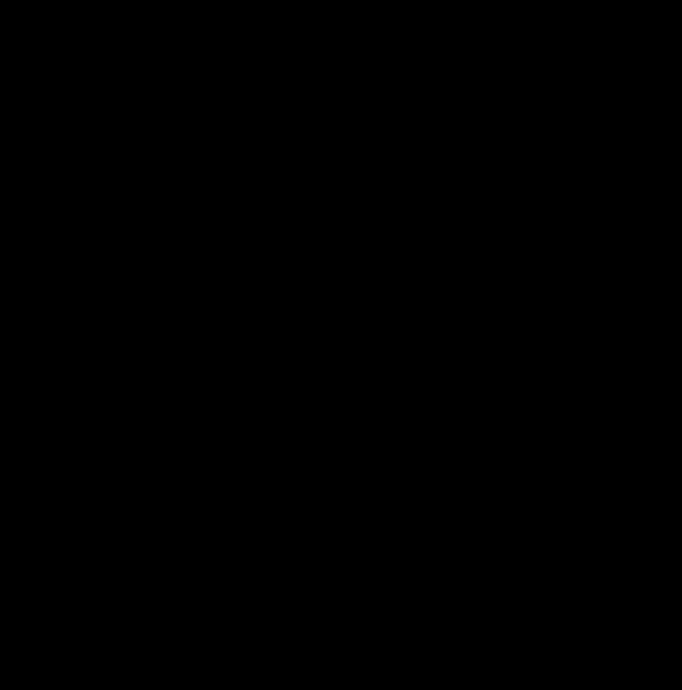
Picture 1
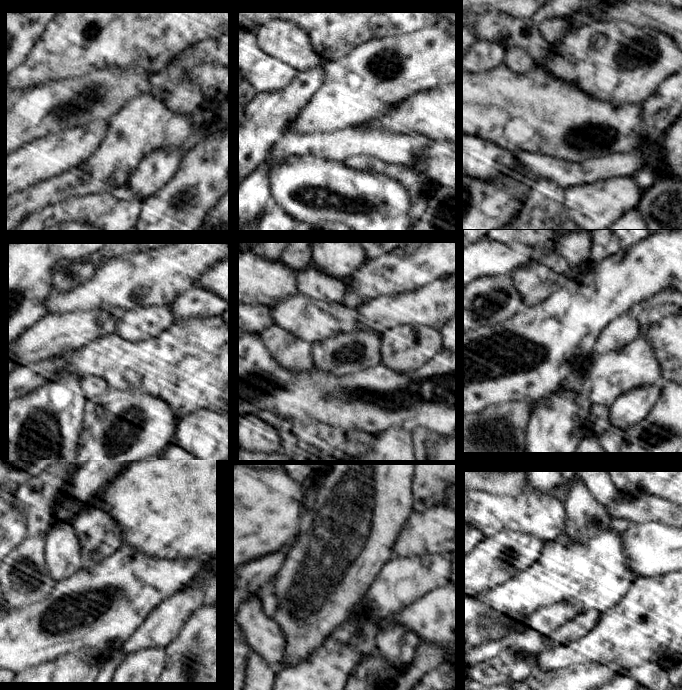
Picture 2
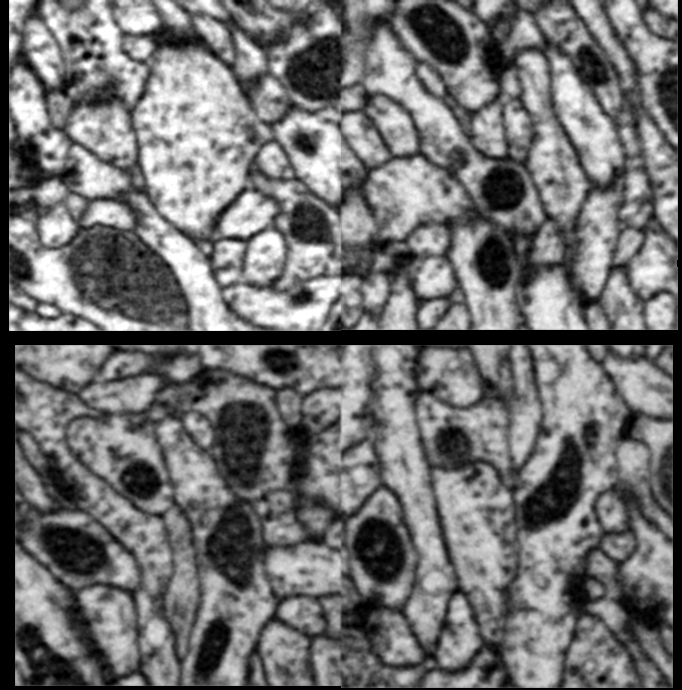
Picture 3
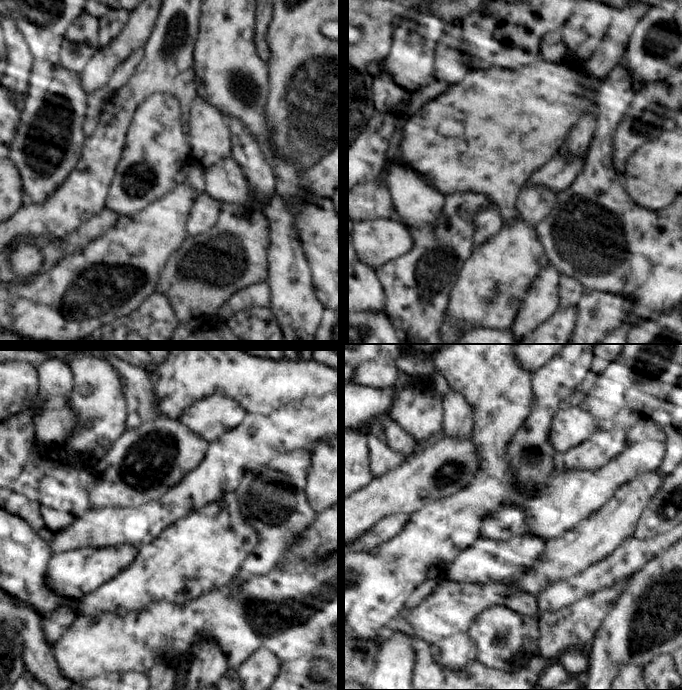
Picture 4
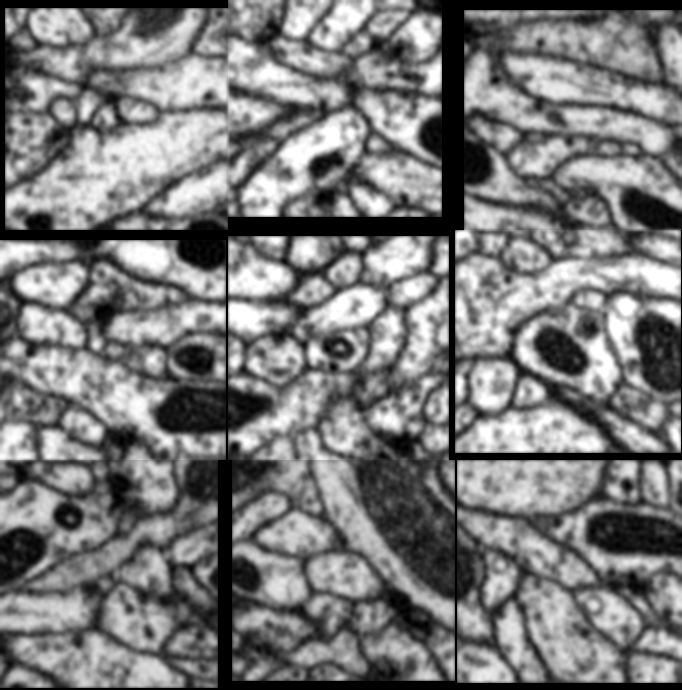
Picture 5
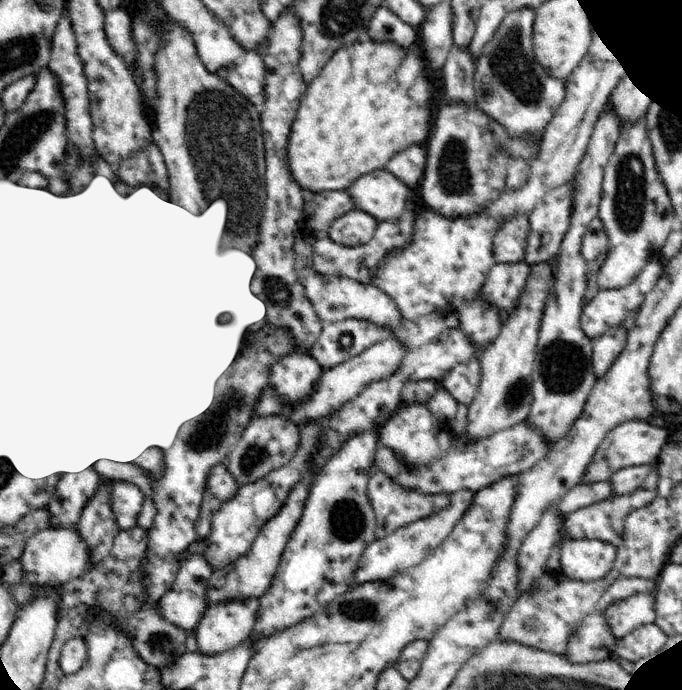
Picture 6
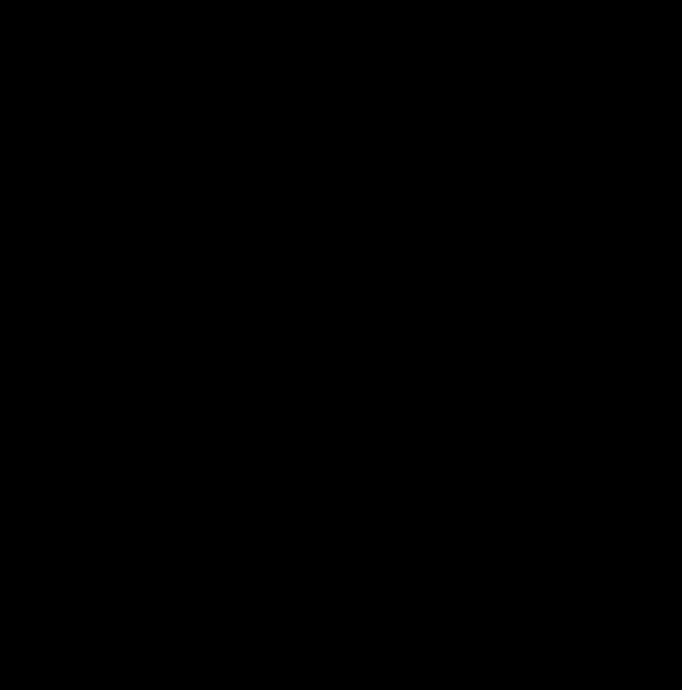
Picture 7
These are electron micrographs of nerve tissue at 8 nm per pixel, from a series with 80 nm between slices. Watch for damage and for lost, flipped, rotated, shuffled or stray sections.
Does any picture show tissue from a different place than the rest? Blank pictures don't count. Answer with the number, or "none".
none

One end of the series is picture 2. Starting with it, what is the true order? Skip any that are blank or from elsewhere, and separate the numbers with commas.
2, 5, 6, 3, 4

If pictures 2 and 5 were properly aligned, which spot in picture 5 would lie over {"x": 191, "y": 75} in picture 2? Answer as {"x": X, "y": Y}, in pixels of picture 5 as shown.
{"x": 405, "y": 18}

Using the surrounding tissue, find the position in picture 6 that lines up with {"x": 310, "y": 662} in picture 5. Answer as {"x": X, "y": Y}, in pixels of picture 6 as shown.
{"x": 58, "y": 179}

